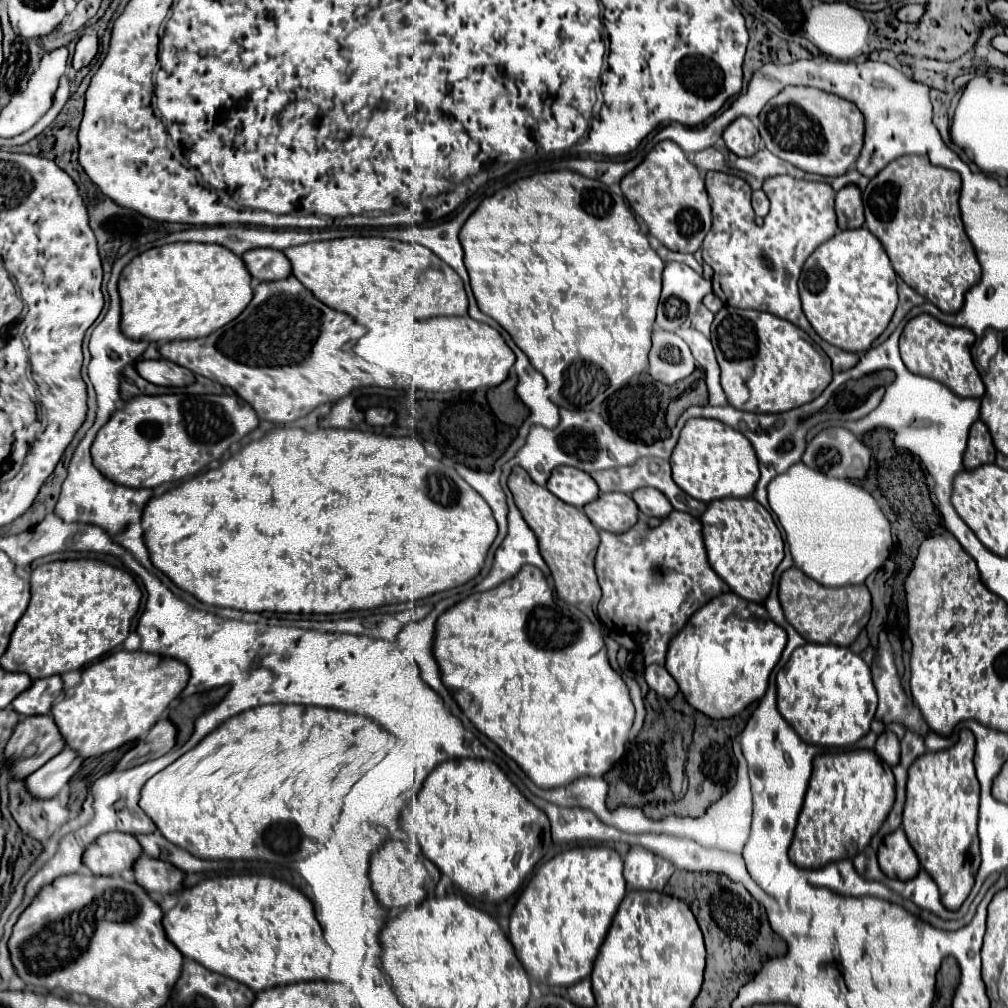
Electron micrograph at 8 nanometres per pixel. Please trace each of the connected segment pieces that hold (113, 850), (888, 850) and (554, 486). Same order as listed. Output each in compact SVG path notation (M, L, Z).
M109 832L89 844L83 854L83 864L97 876L111 876L131 868L139 856L141 846L135 836L123 832Z
M897 828L895 832L887 834L877 852L879 866L885 876L897 880L909 880L919 870L919 858L909 846L905 832Z
M559 466L557 470L553 470L547 488L559 500L577 508L585 506L587 502L593 502L599 494L599 488L593 478L571 466Z

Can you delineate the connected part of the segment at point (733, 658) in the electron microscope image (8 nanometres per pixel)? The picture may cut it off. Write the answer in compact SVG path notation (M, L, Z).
M725 592L703 604L689 618L687 624L693 628L683 628L683 632L671 638L665 656L665 668L675 678L685 700L695 710L703 712L709 718L731 718L739 714L743 708L747 708L751 702L763 698L767 690L769 674L773 666L779 662L781 652L787 644L787 632L769 618L763 604L743 600L733 592Z

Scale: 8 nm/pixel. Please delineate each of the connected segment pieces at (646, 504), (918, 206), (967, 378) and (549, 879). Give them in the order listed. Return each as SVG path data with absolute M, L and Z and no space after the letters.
M639 488L631 494L631 498L637 502L637 508L645 516L655 516L655 518L665 518L673 508L669 500L655 488Z
M901 156L901 158L893 160L893 162L887 164L887 166L867 184L867 188L863 190L865 226L867 226L869 232L875 234L875 236L879 238L879 242L883 244L887 256L891 258L891 264L893 264L895 272L897 272L917 294L921 294L923 298L927 298L927 300L929 300L931 304L935 304L941 312L949 312L949 314L957 312L957 310L963 306L963 296L965 296L965 292L967 292L973 284L977 284L979 278L981 278L981 266L979 266L979 262L977 262L975 250L973 250L973 246L971 246L971 240L967 238L967 234L965 234L965 230L963 230L963 222L961 222L961 214L959 214L959 204L957 204L957 200L959 200L959 190L961 190L961 178L959 178L959 174L929 164L929 160L927 160L925 156Z
M919 314L905 324L903 334L899 338L899 350L901 350L903 364L913 374L927 376L931 380L941 382L947 388L951 388L957 396L981 398L985 392L985 386L971 358L973 342L975 342L975 334L971 330L953 328L935 320L929 314Z
M609 846L571 848L545 862L509 916L509 940L527 974L551 986L573 986L587 978L623 896L623 860Z

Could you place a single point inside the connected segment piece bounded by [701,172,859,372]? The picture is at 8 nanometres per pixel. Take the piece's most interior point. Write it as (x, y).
(762, 274)

